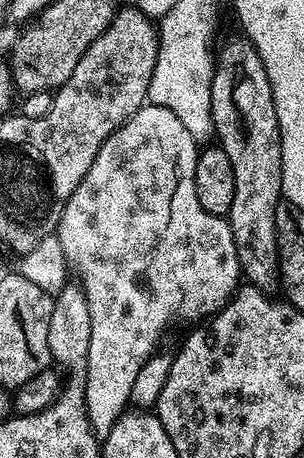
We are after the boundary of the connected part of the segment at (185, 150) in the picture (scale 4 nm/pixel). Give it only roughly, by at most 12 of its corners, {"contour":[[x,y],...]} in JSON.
{"contour":[[151,103],[99,148],[54,236],[90,309],[108,437],[175,321],[241,284],[198,203],[198,142]]}

